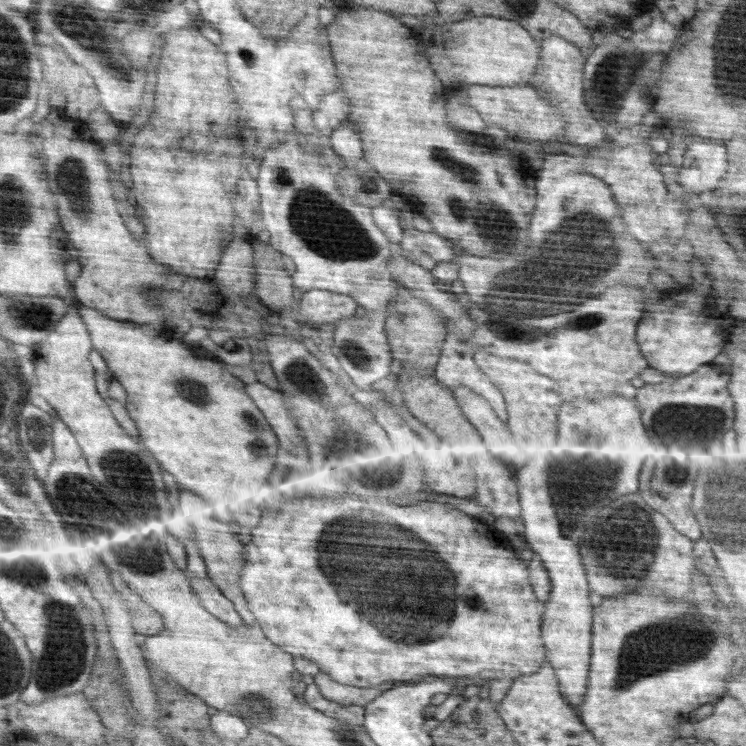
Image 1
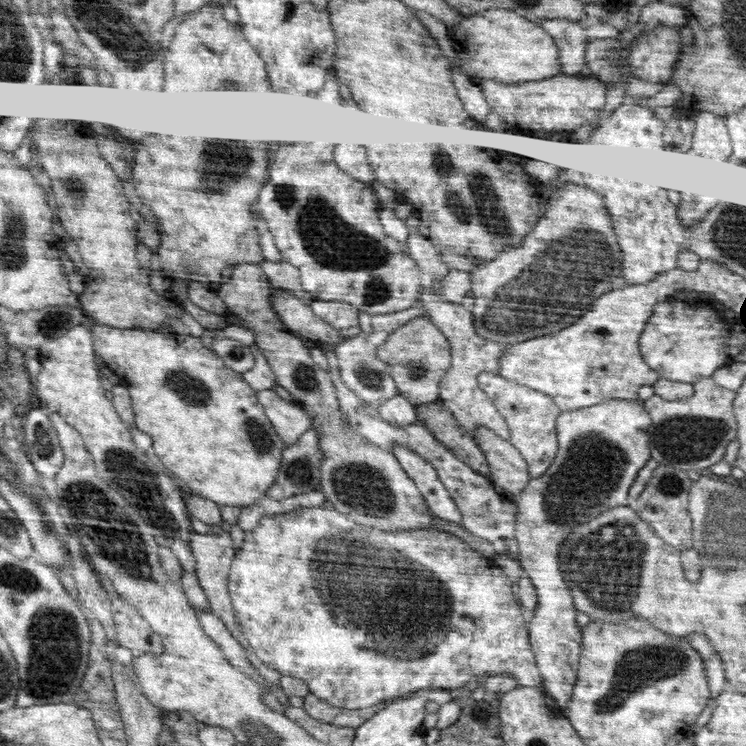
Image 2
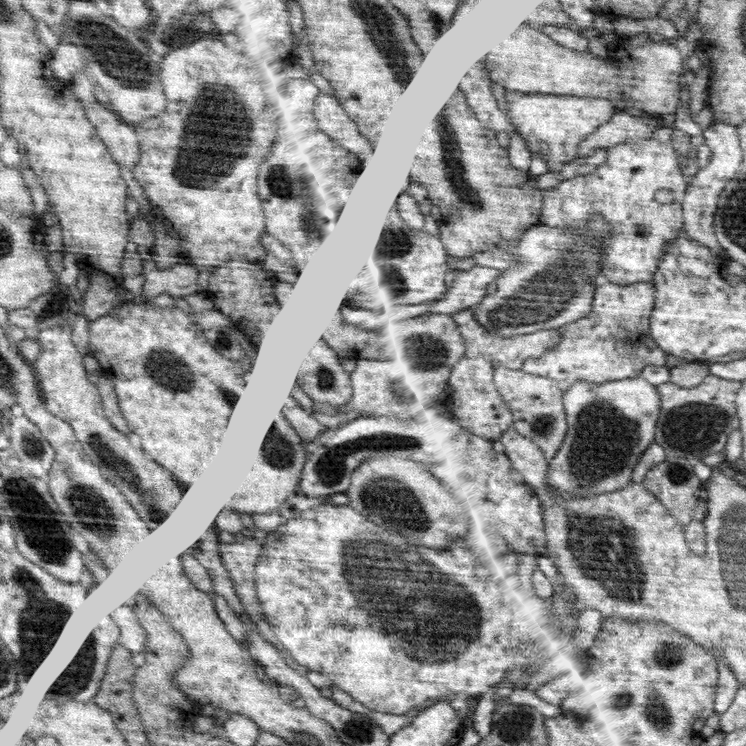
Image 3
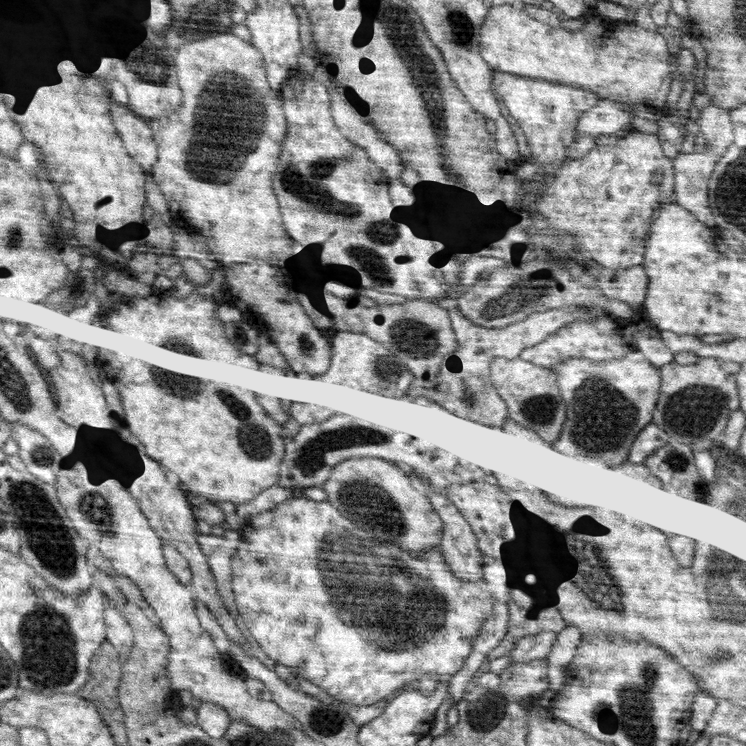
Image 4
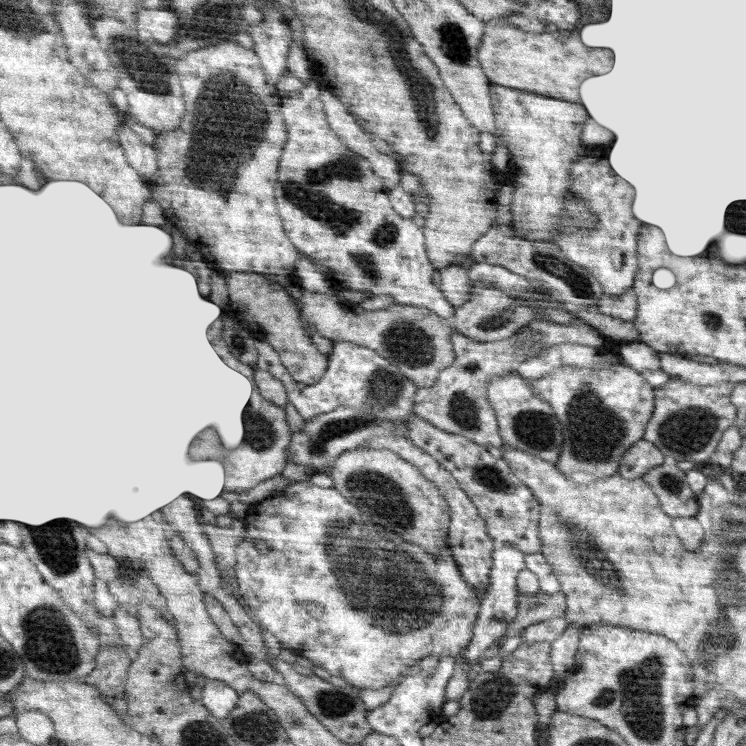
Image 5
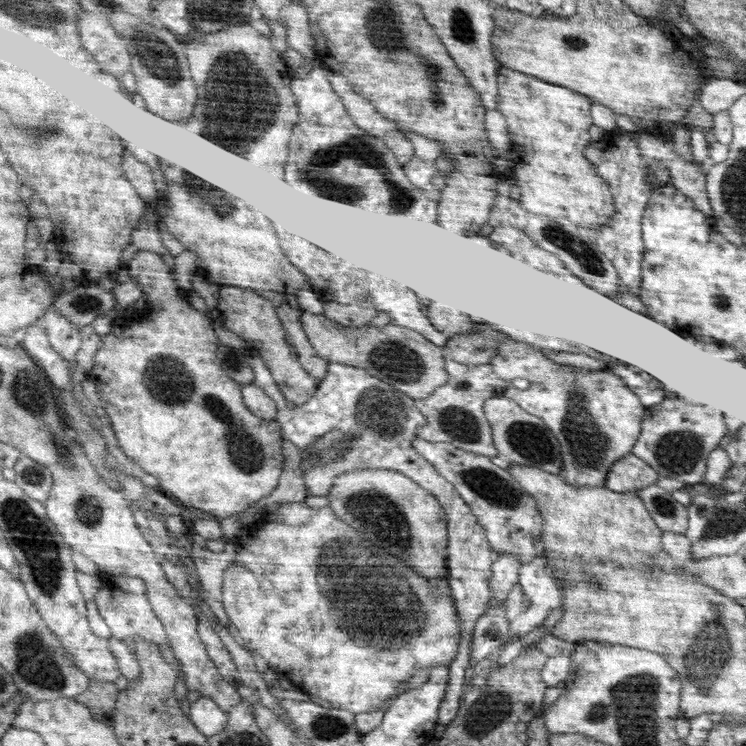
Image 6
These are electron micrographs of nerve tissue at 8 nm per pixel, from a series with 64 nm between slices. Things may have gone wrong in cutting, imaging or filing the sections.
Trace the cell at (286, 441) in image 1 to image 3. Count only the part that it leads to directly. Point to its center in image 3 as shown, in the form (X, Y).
(303, 422)

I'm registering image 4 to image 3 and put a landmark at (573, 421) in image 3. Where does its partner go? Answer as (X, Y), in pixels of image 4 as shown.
(572, 405)

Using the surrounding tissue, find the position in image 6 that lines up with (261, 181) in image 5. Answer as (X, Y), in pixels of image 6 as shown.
(269, 164)

